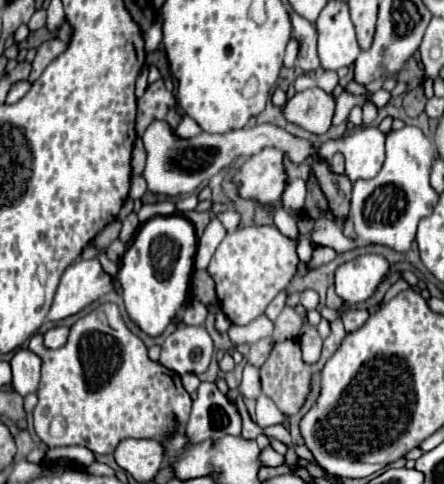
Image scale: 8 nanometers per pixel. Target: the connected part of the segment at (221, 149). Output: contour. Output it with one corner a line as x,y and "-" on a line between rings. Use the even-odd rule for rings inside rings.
154,120
146,128
142,140
146,146
146,156
148,156
142,176
148,184
148,192
164,194
164,196
192,194
212,174
226,168
234,156
256,154
258,150
262,150
266,146
276,146
294,164
302,164
308,158
312,158
312,144
308,140
292,136
290,132
286,132
284,128
278,128
274,124
258,124
254,128
230,130
224,134
200,132
194,138
180,138
180,136
176,136
176,132
170,128
170,124
166,120

